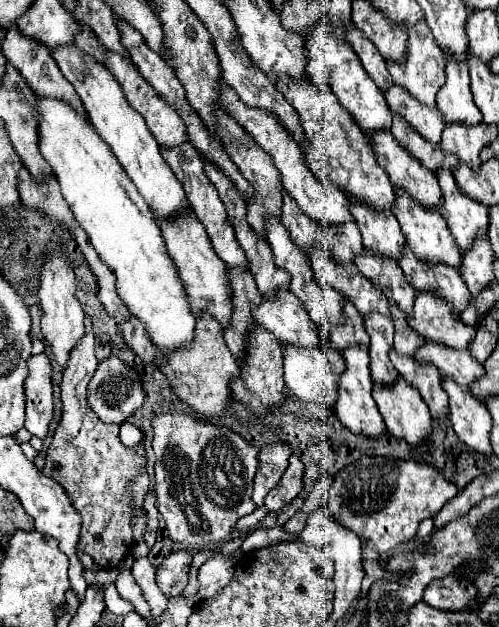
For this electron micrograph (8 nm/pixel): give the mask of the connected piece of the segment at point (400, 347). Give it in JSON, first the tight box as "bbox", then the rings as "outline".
{"bbox":[383,289,425,357],"outline":[[[383,289],[383,293],[385,293],[387,299],[389,299],[391,317],[393,317],[393,321],[395,321],[395,343],[393,343],[393,345],[395,345],[395,351],[397,351],[399,355],[409,355],[409,357],[411,357],[411,355],[415,355],[417,347],[423,345],[425,339],[423,339],[419,333],[413,333],[413,329],[407,325],[405,313],[401,313],[401,309],[397,309],[397,305],[395,305],[389,289]]]}

